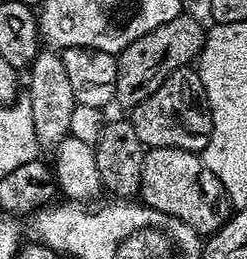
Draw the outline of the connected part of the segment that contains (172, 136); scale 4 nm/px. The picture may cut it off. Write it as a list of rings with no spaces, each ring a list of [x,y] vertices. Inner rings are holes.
[[[193,68],[177,69],[148,99],[135,105],[128,120],[133,125],[140,143],[146,149],[172,147],[201,151],[212,135],[212,111],[206,104],[202,91],[202,78]]]

